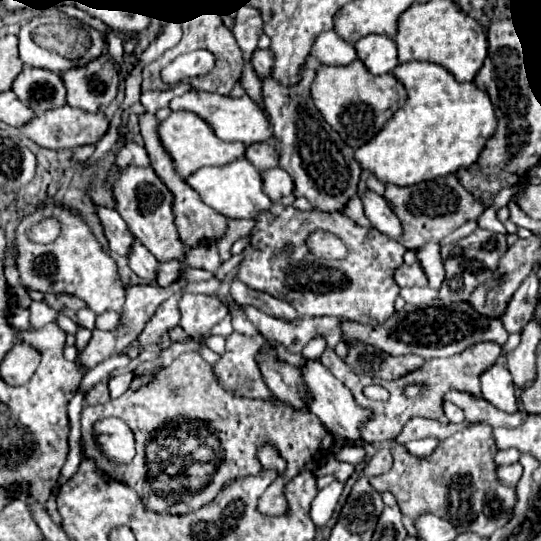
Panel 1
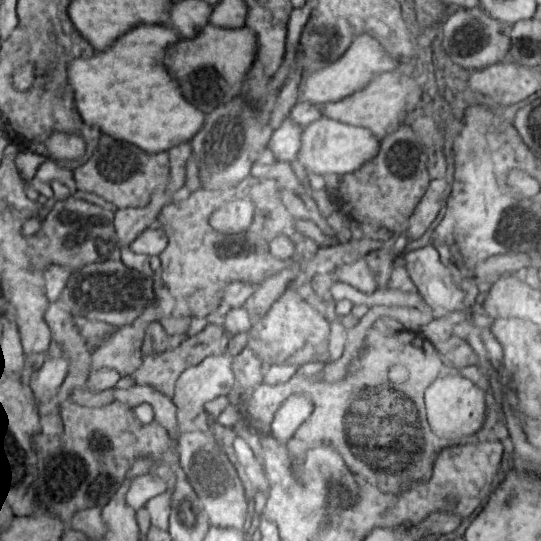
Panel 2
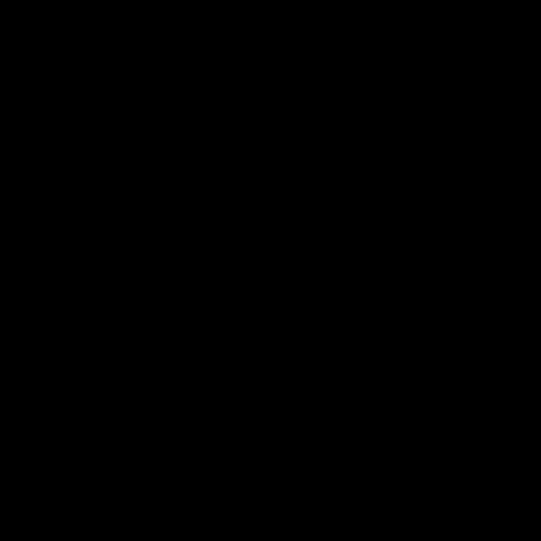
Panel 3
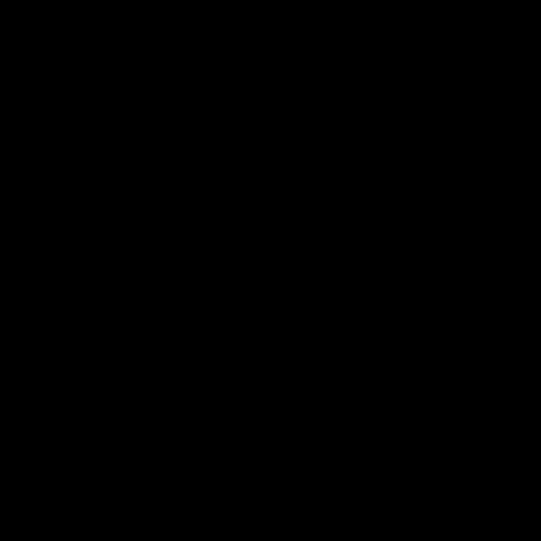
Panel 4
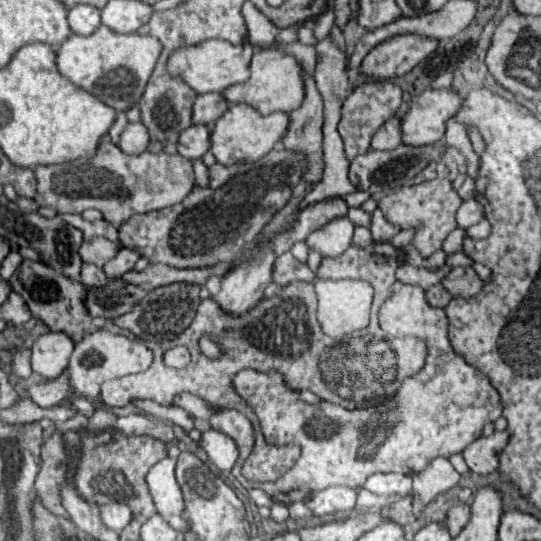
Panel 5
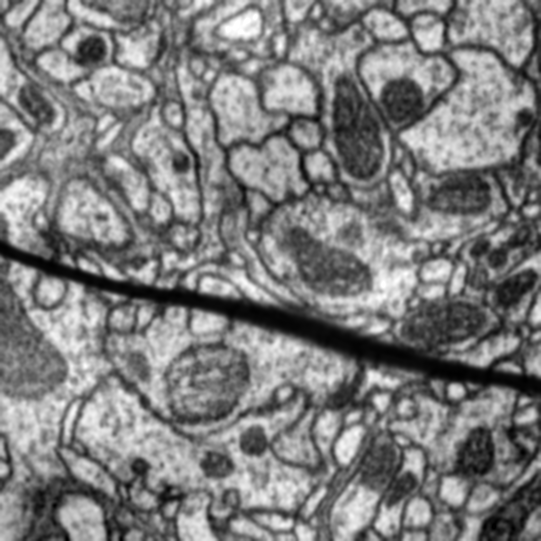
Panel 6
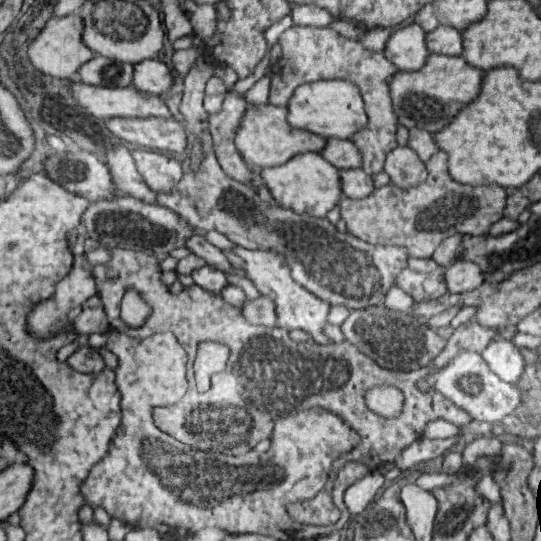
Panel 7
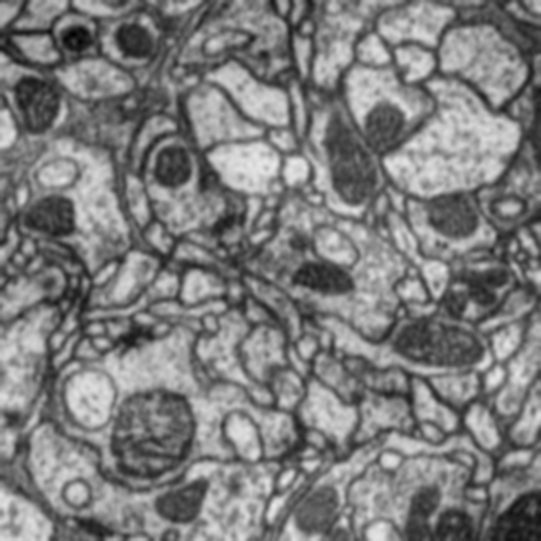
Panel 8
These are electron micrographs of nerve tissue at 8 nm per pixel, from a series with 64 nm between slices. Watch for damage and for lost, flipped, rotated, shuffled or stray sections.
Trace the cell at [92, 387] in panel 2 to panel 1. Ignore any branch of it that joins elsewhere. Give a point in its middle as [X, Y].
[452, 411]

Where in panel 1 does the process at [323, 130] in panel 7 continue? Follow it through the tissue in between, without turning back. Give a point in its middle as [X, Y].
[236, 119]

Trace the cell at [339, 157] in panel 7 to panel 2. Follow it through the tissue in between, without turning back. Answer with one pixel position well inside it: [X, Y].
[305, 113]

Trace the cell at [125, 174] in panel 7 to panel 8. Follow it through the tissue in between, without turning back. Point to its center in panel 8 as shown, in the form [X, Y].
[157, 238]

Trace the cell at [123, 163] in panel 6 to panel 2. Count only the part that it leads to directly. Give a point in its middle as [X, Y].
[424, 215]

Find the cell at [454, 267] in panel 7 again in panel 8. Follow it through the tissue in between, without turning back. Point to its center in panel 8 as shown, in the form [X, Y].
[410, 290]

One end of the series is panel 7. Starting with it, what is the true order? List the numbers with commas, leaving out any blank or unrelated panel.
7, 5, 6, 1, 8, 2

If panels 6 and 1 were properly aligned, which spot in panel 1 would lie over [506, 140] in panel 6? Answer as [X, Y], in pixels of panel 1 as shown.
[469, 148]

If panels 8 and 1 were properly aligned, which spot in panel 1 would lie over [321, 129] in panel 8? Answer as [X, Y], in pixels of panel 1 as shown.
[291, 136]

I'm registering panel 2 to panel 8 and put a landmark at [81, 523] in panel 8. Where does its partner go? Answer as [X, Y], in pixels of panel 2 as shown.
[438, 526]

